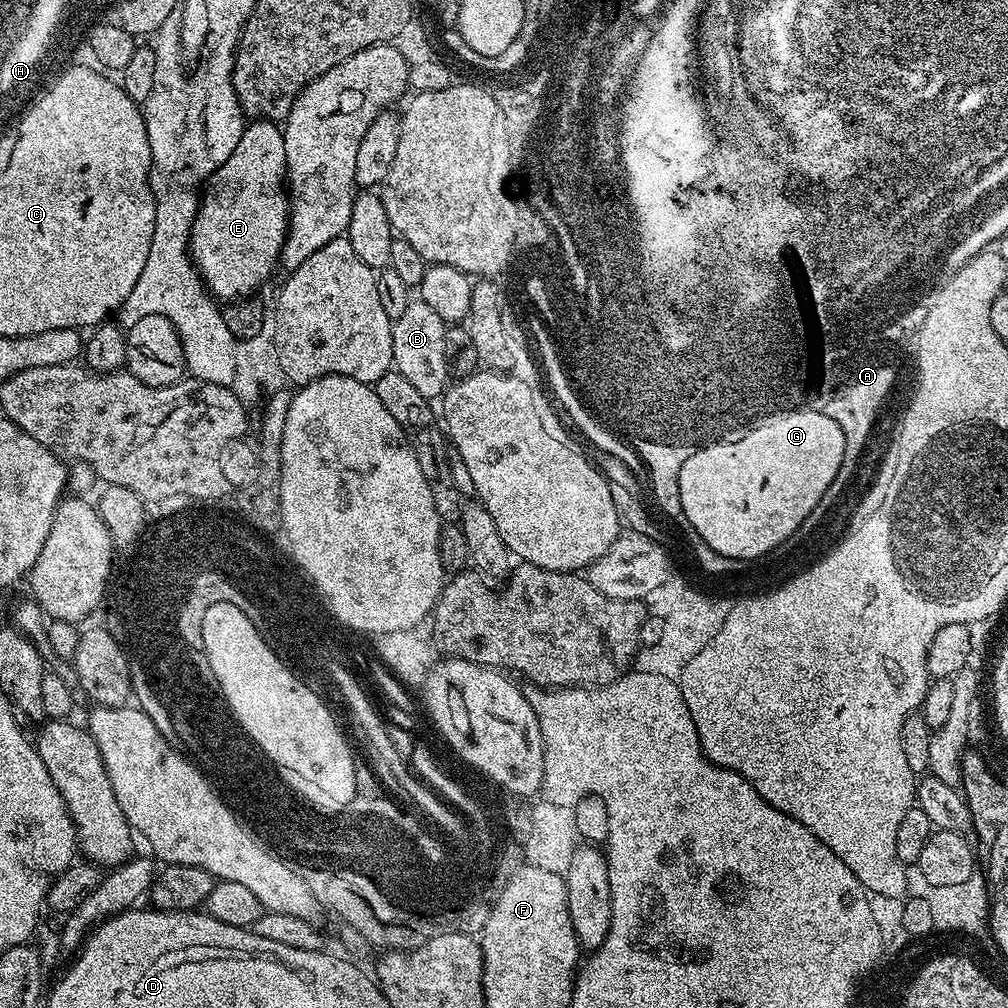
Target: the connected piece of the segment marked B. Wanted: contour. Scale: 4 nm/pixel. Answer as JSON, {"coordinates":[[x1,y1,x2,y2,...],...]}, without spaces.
{"coordinates":[[413,299,406,306,402,318,392,321,392,362,395,371,407,378,418,390,418,394,425,396,432,402,443,397,449,387,450,369,446,358,446,338,444,329,446,325,438,314,426,302,420,299]]}

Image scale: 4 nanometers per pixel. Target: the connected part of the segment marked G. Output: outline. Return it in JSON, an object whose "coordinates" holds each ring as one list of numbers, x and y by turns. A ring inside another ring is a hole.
{"coordinates":[[808,410,778,414,777,420,762,422,761,428,751,431,746,438,738,438,738,442,700,449,689,463,682,466,680,484,690,486,690,494,698,498,698,502,685,511,686,518,690,526,699,529,700,520,712,516,703,538,705,546,712,547,718,555,753,562,794,535,800,524,815,513,816,503,827,497,828,488,834,483,843,462,843,432,838,422,822,411,804,411]]}

